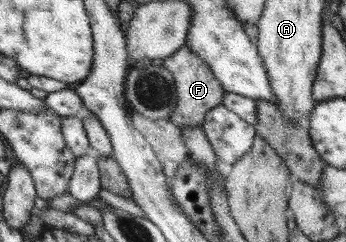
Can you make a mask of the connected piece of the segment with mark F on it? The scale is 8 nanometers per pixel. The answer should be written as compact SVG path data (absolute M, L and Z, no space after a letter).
M186 45L173 53L173 56L166 57L163 65L172 73L177 87L175 107L168 116L170 122L178 129L203 127L207 113L225 98L226 90L221 82L213 75L211 68Z

